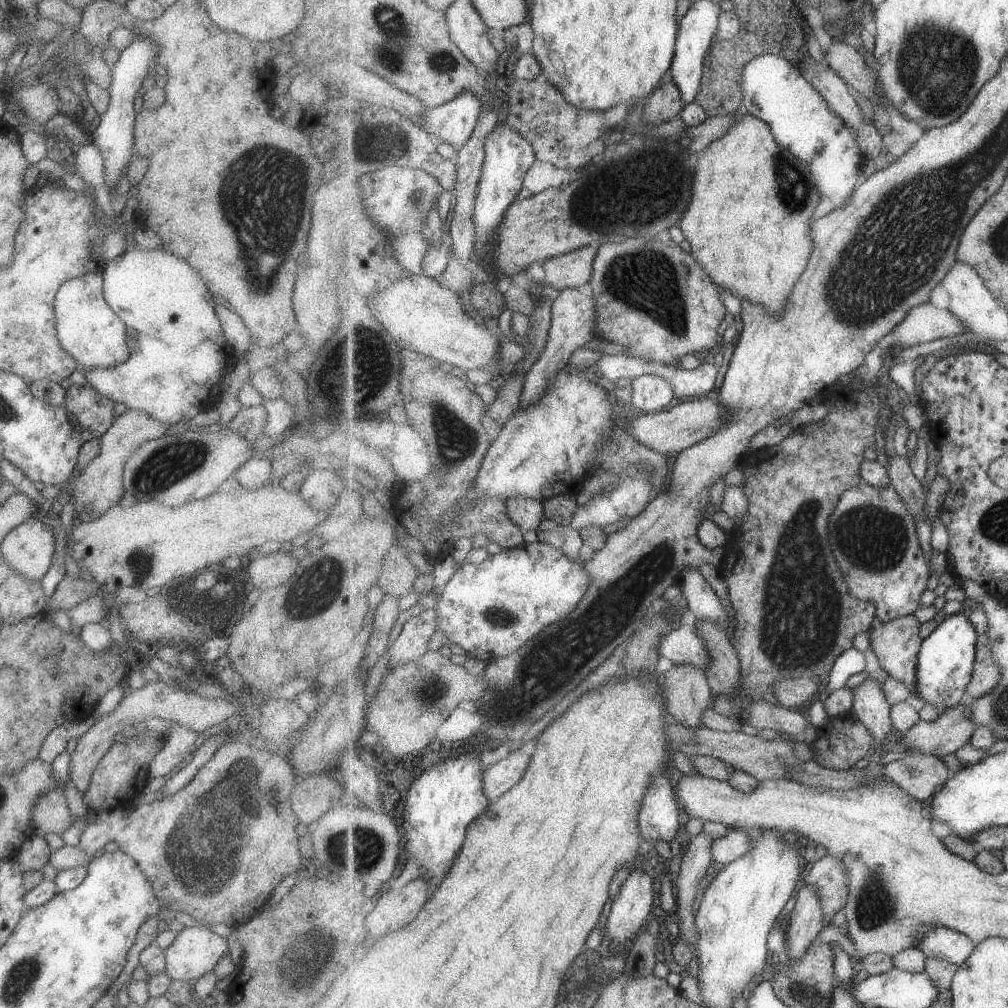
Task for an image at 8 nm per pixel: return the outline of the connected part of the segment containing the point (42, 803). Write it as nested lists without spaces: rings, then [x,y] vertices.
[[[60,787],[50,790],[38,800],[35,808],[32,809],[31,825],[35,827],[37,834],[62,835],[76,822],[70,814],[63,791]]]

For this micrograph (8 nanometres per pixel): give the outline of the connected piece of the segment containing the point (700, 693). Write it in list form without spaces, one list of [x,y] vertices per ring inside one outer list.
[[[675,665],[660,675],[660,682],[669,698],[673,720],[685,728],[706,727],[706,710],[716,704],[707,672],[693,665]]]

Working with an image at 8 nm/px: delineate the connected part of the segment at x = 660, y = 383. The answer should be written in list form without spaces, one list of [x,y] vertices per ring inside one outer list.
[[[643,375],[634,380],[632,410],[635,412],[660,413],[676,398],[675,387],[659,375]]]

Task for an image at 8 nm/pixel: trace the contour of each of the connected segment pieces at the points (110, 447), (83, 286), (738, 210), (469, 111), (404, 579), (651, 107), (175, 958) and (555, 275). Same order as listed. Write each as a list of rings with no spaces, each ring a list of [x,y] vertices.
[[[128,409],[120,417],[114,420],[110,429],[99,439],[100,453],[83,470],[80,476],[73,479],[74,496],[71,500],[74,503],[75,515],[85,510],[99,512],[102,515],[120,504],[125,493],[123,486],[123,472],[125,463],[132,457],[132,454],[147,441],[164,437],[170,426],[161,424],[153,417],[147,416],[144,412]]]
[[[102,270],[91,271],[83,276],[62,284],[56,294],[57,338],[63,350],[66,350],[83,370],[115,368],[128,361],[129,348],[126,344],[131,334],[126,324],[112,311],[103,294],[104,278]]]
[[[748,113],[743,114],[743,118],[719,140],[716,140],[708,149],[704,158],[700,160],[698,168],[698,176],[696,176],[696,194],[694,194],[694,204],[690,206],[690,212],[686,212],[686,216],[680,222],[680,228],[685,234],[686,240],[691,243],[693,248],[692,254],[697,258],[698,263],[706,270],[706,273],[719,285],[722,289],[727,289],[736,295],[742,302],[749,301],[753,304],[758,304],[764,309],[767,309],[774,317],[784,319],[787,316],[787,309],[791,297],[793,296],[795,287],[800,283],[800,280],[805,276],[808,270],[813,253],[816,249],[815,234],[812,232],[812,218],[814,212],[818,210],[820,202],[822,202],[822,192],[820,188],[814,184],[813,172],[808,166],[808,162],[804,162],[802,158],[798,158],[794,152],[790,152],[790,148],[784,148],[774,132],[772,126],[764,120]]]
[[[467,91],[447,104],[427,108],[421,115],[424,128],[442,143],[467,146],[478,129],[484,104],[481,99]]]
[[[397,545],[392,546],[378,583],[379,593],[405,598],[415,590],[416,580],[420,578],[420,570],[410,562],[407,551]]]
[[[670,81],[660,86],[650,96],[642,120],[649,123],[663,123],[681,115],[685,108],[679,85],[675,81]]]
[[[203,925],[185,927],[178,933],[174,943],[165,951],[166,974],[174,980],[183,980],[194,983],[207,973],[213,972],[216,964],[230,955],[228,940],[215,934],[210,928]]]
[[[590,246],[544,263],[546,284],[556,287],[558,294],[566,288],[586,285],[594,277],[598,254],[599,250]]]

